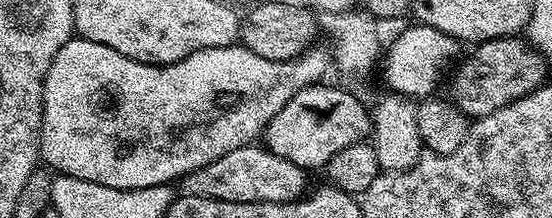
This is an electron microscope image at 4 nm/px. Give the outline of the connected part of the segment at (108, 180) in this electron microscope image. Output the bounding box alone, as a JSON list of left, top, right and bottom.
[39,37,333,191]

